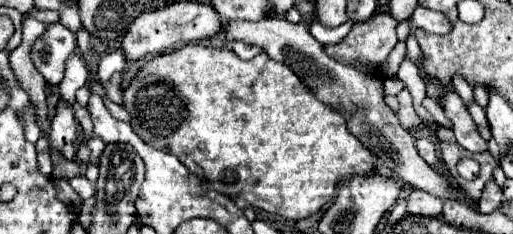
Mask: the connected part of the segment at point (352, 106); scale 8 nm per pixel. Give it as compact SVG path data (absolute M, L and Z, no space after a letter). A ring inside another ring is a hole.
M264 18L260 22L244 22L244 20L224 20L222 34L226 40L242 40L246 44L256 44L266 54L292 68L304 84L308 84L316 96L338 108L348 118L348 130L358 136L358 140L376 156L390 156L390 168L410 186L426 190L438 198L460 198L466 200L456 188L452 188L444 176L434 172L418 154L414 146L414 136L410 136L408 130L402 128L398 116L386 106L384 92L382 92L382 78L364 74L352 66L344 66L336 60L332 60L322 44L308 32L304 22L292 24L286 18Z

